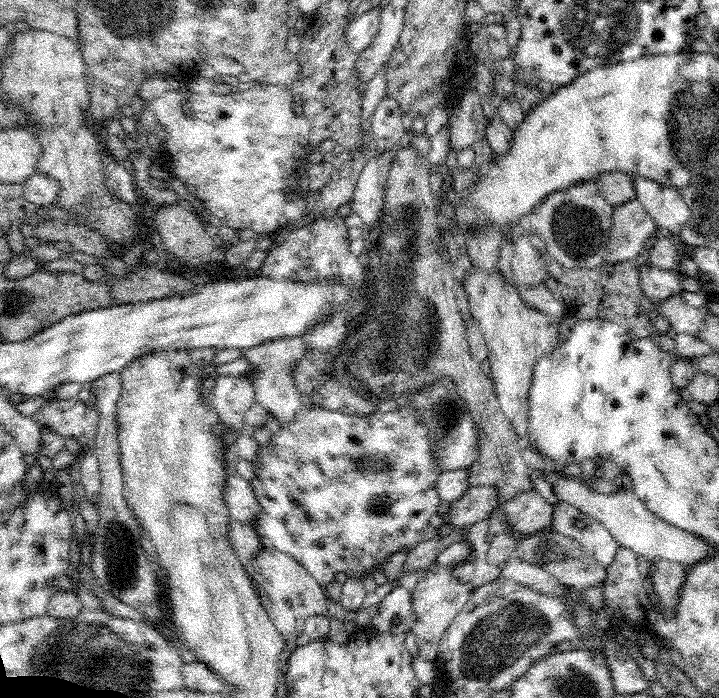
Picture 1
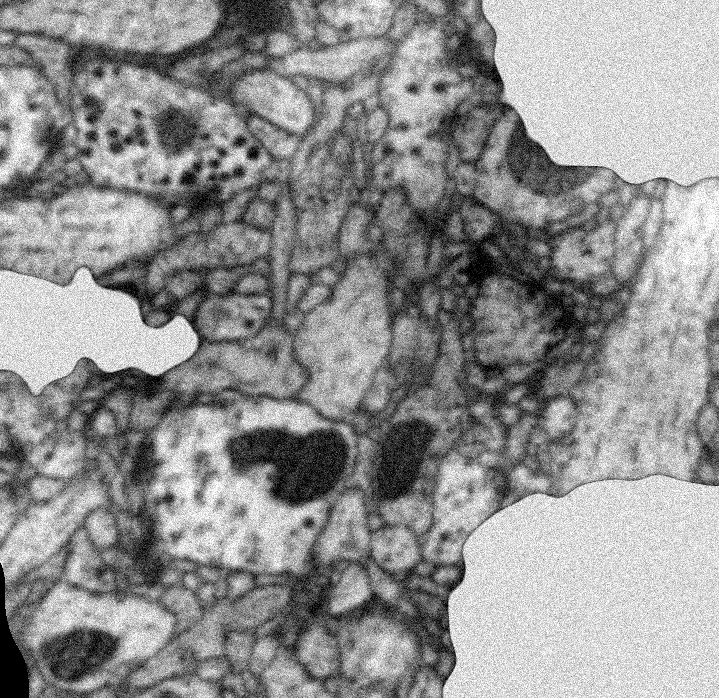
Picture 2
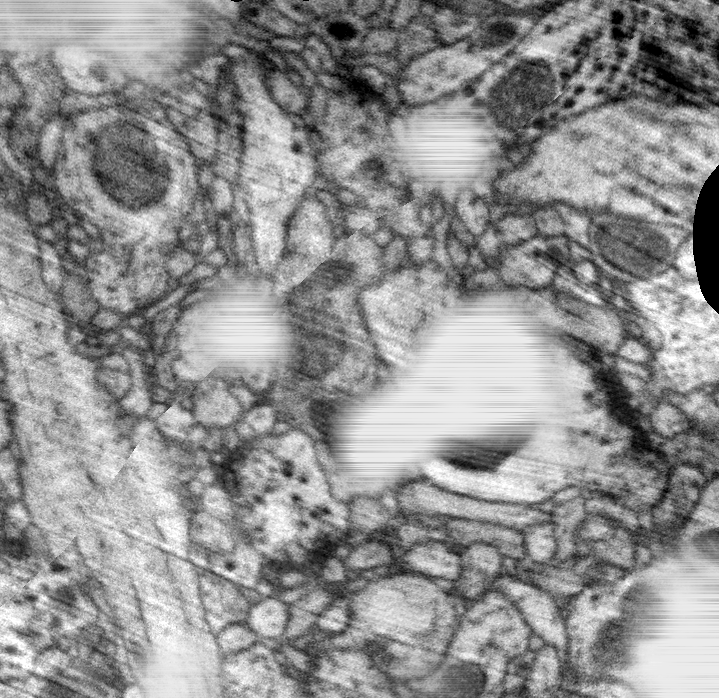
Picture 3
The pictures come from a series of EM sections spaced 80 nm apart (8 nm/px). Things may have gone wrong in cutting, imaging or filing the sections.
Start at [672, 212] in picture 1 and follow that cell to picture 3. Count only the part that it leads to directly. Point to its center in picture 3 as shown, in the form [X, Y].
[577, 223]

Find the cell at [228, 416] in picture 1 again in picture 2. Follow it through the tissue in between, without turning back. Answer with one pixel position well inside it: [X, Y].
[556, 417]

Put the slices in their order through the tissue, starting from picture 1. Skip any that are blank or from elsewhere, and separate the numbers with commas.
1, 3, 2

